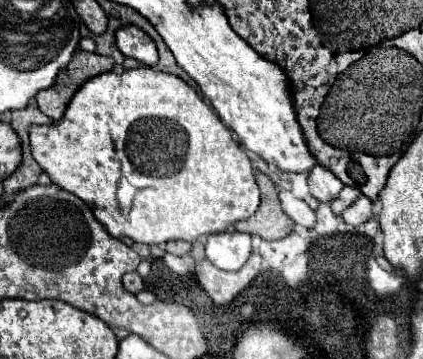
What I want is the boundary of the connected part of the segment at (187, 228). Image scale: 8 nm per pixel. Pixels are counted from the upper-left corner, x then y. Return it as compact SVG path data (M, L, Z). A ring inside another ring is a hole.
M153 67L129 69L123 73L103 73L89 79L71 99L63 119L53 125L35 125L31 129L31 151L51 181L83 199L97 221L101 221L113 237L131 237L137 243L159 245L171 239L195 241L201 235L223 233L241 219L249 219L261 205L261 193L255 183L255 169L223 125L219 115L179 77L157 71ZM119 177L127 177L137 189L151 187L175 201L167 223L155 223L155 233L143 235L141 225L131 225L117 207L115 191Z

